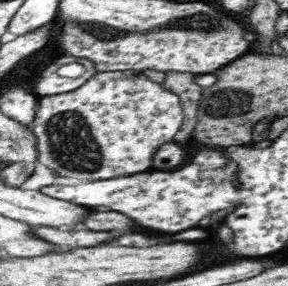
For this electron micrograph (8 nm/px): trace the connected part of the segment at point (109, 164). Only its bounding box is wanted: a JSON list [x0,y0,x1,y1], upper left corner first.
[31,70,184,182]

